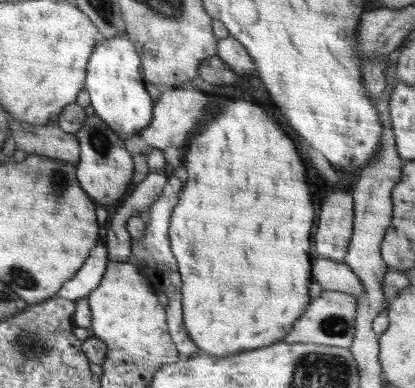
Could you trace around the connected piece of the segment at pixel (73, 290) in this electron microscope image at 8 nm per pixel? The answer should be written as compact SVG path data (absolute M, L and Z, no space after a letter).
M101 241L95 245L94 251L87 257L86 263L79 269L77 275L59 289L60 299L76 301L79 297L87 297L100 283L108 262L107 247Z

